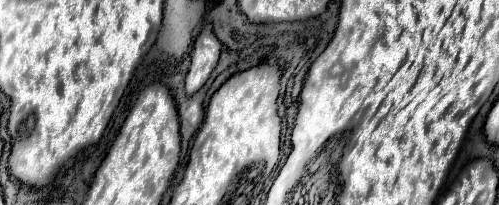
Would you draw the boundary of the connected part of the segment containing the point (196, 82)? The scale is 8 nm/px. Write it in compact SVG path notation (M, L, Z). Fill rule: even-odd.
M206 25L194 41L194 49L190 55L190 69L184 81L186 95L194 95L208 81L212 69L218 63L220 49L222 49L222 43L212 33L212 27Z

